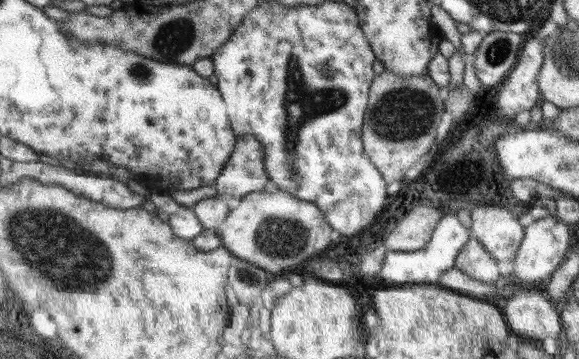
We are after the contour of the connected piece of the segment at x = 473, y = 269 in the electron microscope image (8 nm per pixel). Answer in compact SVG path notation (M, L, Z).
M471 237L459 252L454 267L459 268L469 277L485 283L495 284L500 276L497 261L475 237Z

